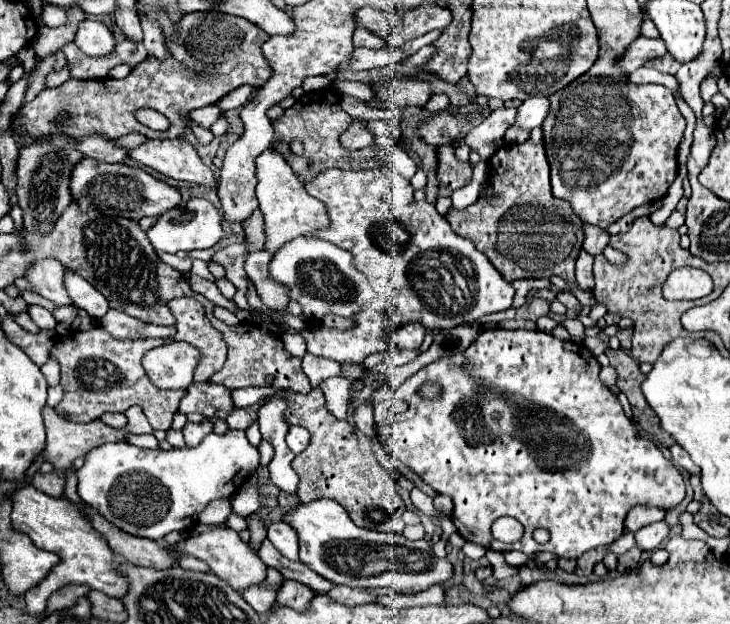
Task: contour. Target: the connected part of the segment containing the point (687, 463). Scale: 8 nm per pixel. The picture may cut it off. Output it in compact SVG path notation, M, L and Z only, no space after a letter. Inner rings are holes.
M672 445L672 447L670 447L670 453L672 453L672 461L674 461L676 465L682 465L684 469L696 473L696 465L692 463L692 459L688 457L688 453L686 453L680 445Z

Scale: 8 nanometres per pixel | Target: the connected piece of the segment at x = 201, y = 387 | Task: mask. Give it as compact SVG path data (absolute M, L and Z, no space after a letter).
M196 383L188 387L188 393L182 397L178 411L184 415L190 413L202 413L204 417L218 417L226 419L234 411L232 393L224 385L208 385L208 383Z

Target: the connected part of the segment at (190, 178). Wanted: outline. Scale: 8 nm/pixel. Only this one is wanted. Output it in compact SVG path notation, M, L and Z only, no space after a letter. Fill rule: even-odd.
M148 139L142 145L134 147L128 151L128 157L156 169L158 173L178 179L178 181L188 181L188 183L198 183L204 187L214 187L216 179L206 167L194 147L184 141L184 139Z

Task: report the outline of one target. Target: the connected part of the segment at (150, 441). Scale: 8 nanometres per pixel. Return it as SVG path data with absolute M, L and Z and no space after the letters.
M128 435L126 441L132 445L138 445L138 447L150 447L150 449L158 447L158 441L154 435Z

